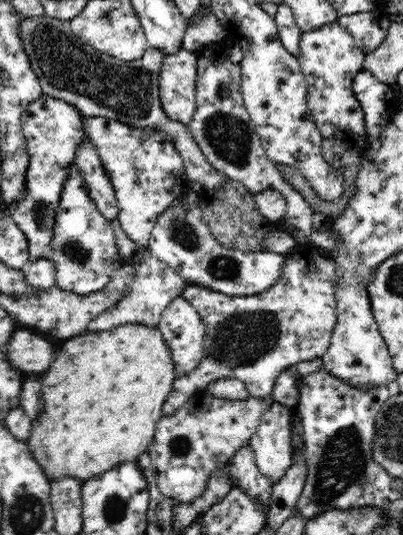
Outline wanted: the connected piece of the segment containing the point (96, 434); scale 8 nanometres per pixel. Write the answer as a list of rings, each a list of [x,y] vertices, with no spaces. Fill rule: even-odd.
[[[127,323],[125,325],[117,325],[117,327],[109,329],[109,331],[87,332],[65,340],[61,350],[56,355],[57,357],[55,357],[53,365],[49,367],[49,371],[45,373],[45,377],[43,379],[39,378],[43,387],[43,401],[45,401],[43,417],[37,423],[31,421],[31,437],[25,441],[27,446],[29,446],[29,450],[33,452],[35,460],[41,464],[41,468],[47,474],[49,481],[61,479],[63,476],[73,476],[85,481],[113,469],[117,464],[135,460],[141,453],[145,452],[153,441],[156,425],[163,417],[163,403],[167,401],[169,393],[173,391],[173,381],[176,378],[175,362],[171,358],[171,350],[169,350],[167,342],[163,340],[163,334],[161,334],[160,329],[157,326],[148,327],[141,323]]]

